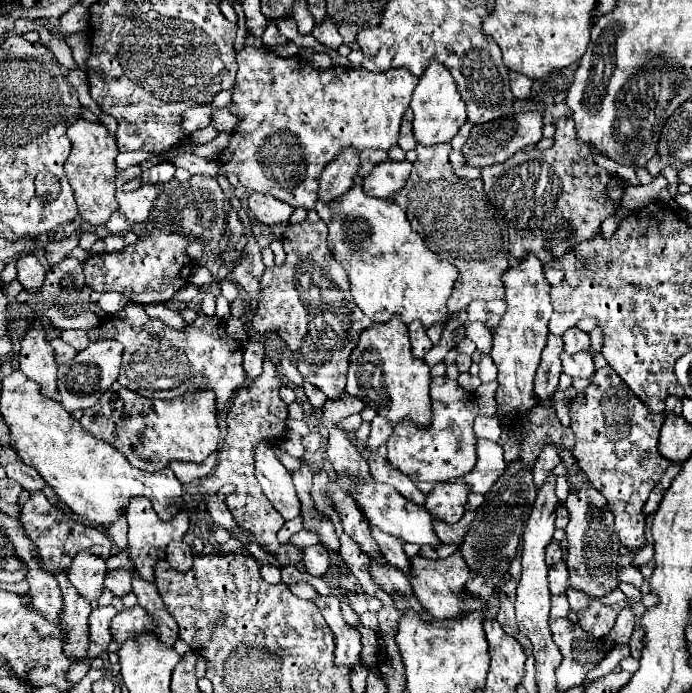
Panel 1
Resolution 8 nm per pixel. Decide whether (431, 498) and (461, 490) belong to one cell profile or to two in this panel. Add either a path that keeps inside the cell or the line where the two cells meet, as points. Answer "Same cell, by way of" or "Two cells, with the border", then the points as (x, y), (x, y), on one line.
Same cell, by way of (446, 501)

